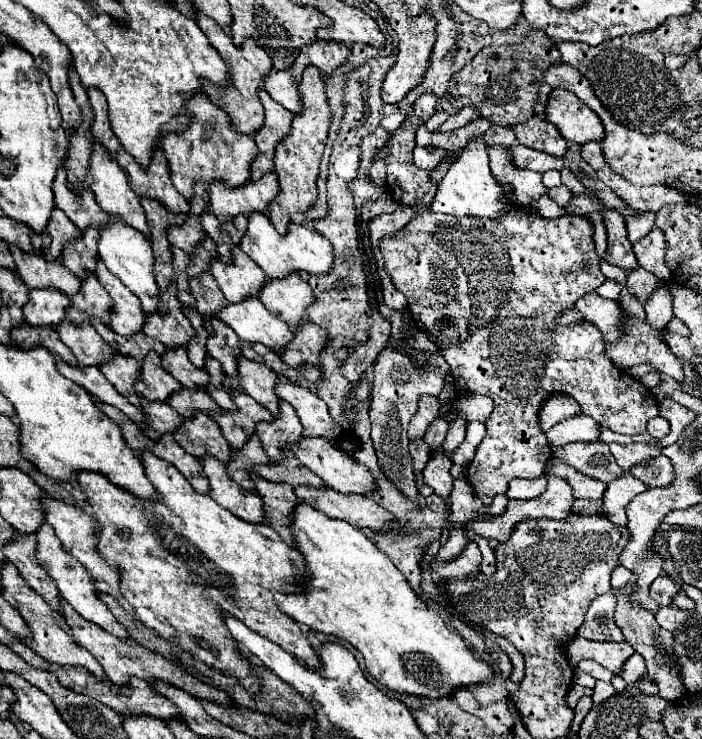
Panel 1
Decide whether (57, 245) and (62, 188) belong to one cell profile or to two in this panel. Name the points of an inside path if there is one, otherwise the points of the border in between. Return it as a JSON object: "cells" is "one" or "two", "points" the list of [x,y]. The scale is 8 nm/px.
{"cells":"two","points":[[55,207],[61,209],[63,214],[66,214],[66,217],[81,232]]}

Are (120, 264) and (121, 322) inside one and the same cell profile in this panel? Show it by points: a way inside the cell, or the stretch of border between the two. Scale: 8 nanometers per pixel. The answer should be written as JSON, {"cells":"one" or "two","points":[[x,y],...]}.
{"cells":"two","points":[[100,260],[104,262],[110,273],[116,275],[132,293],[138,296],[147,314]]}

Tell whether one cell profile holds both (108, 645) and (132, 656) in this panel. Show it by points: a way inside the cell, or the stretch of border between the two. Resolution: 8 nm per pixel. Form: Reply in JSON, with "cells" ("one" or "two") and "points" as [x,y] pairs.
{"cells":"one","points":[[119,645]]}

